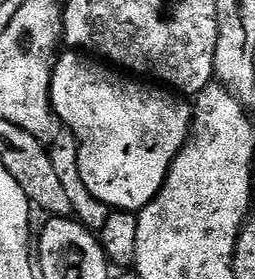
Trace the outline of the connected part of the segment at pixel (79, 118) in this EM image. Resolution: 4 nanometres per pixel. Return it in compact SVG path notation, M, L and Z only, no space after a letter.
M76 51L62 53L55 58L52 66L52 108L59 124L61 121L76 141L76 162L82 183L86 183L86 191L90 191L94 199L98 199L112 211L145 209L164 186L172 161L190 136L193 106L189 102L187 105L184 102L187 100L175 92L139 85L138 82L131 81L136 79L91 56Z

